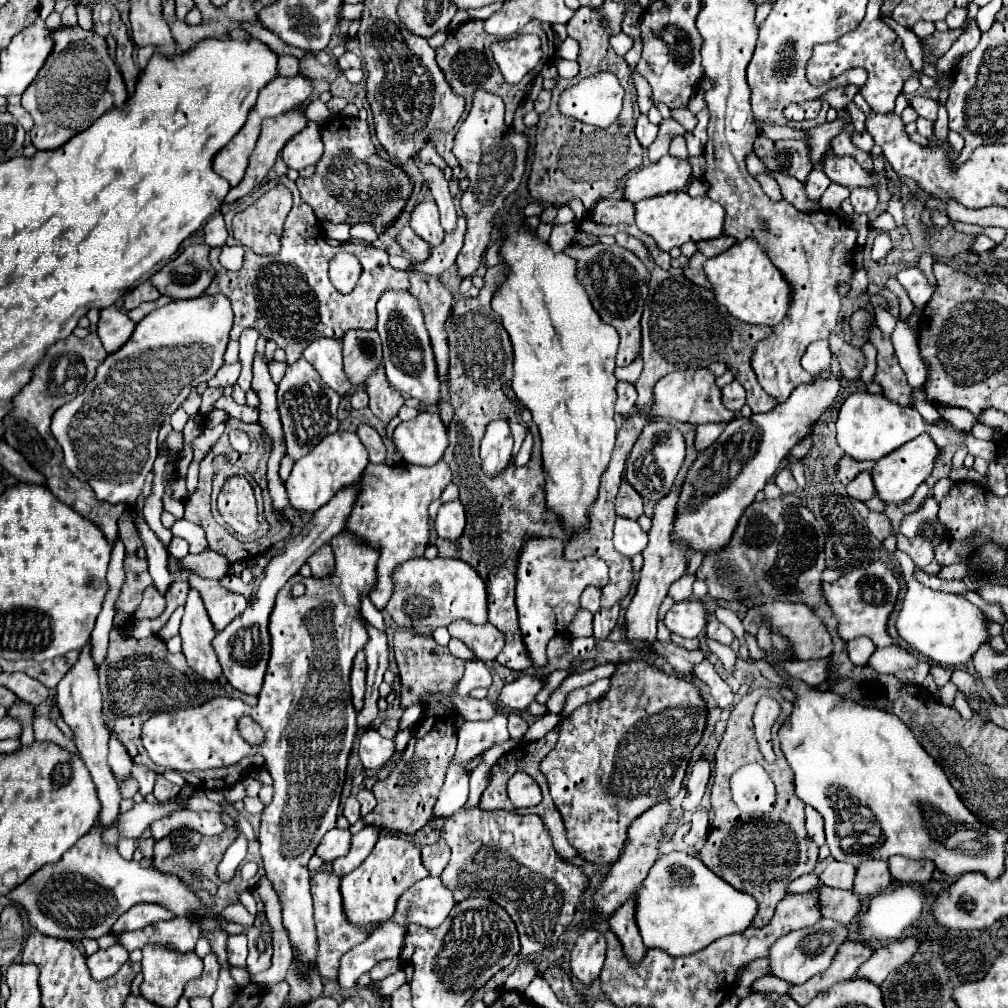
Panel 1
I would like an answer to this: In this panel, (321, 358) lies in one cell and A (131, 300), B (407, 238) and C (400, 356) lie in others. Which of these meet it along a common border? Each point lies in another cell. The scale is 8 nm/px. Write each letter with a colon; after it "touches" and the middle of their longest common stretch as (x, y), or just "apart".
A: apart
B: apart
C: apart

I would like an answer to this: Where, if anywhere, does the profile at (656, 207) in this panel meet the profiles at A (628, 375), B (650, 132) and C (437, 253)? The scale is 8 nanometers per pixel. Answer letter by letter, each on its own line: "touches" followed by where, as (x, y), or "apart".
A: apart
B: apart
C: apart

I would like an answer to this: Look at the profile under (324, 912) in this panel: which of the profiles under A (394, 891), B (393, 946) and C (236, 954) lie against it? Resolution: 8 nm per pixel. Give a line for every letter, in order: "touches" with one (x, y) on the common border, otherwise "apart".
A: touches (343, 911)
B: touches (350, 949)
C: apart

